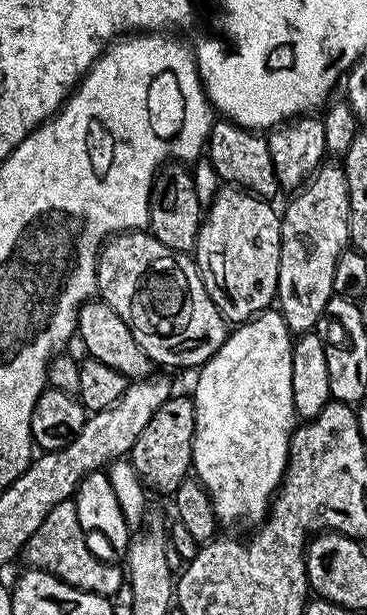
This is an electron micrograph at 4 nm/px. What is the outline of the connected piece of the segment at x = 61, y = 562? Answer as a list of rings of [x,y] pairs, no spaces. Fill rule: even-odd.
[[[75,499],[58,502],[58,506],[54,506],[54,510],[46,514],[42,526],[38,526],[38,530],[24,547],[22,556],[23,559],[29,560],[27,563],[31,567],[39,568],[41,572],[54,574],[59,580],[64,580],[78,590],[111,598],[126,583],[125,569],[115,568],[114,565],[99,560],[88,549],[88,544],[84,540],[87,540],[86,534],[78,522]]]

